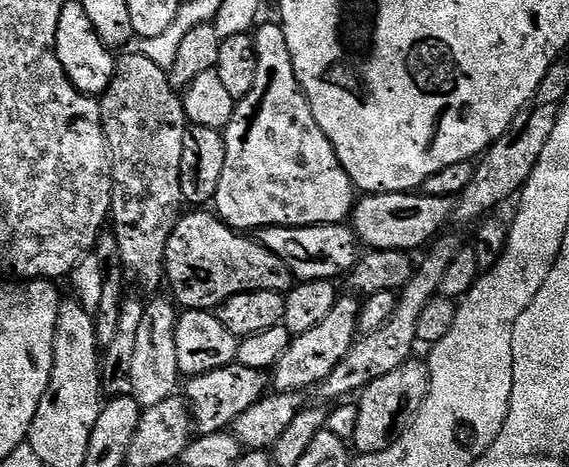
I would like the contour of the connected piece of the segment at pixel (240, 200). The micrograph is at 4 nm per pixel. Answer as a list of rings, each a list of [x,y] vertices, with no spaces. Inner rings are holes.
[[[281,22],[257,24],[253,32],[254,48],[256,49],[256,81],[252,81],[252,89],[248,89],[248,97],[237,100],[232,113],[232,121],[224,129],[226,141],[226,156],[224,157],[224,173],[220,173],[220,185],[216,189],[212,200],[216,208],[216,214],[222,222],[229,227],[233,227],[239,233],[254,233],[264,227],[316,227],[323,223],[345,224],[351,218],[356,202],[356,188],[348,173],[340,165],[328,137],[316,125],[316,117],[312,117],[310,102],[306,99],[306,94],[302,92],[302,86],[298,84],[296,69],[292,65],[292,53],[288,53],[288,41],[284,37],[284,29]]]

